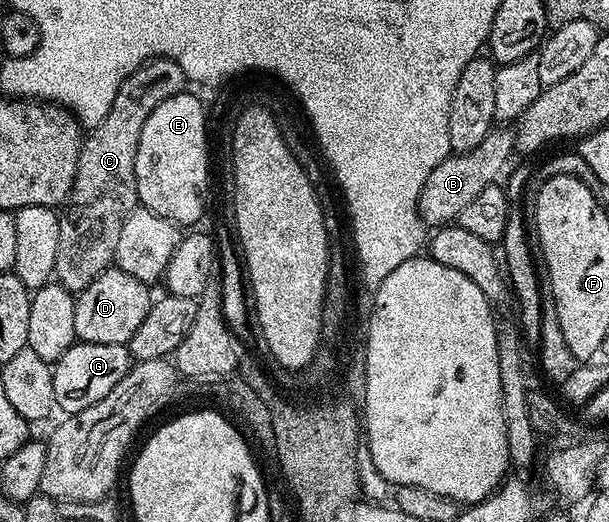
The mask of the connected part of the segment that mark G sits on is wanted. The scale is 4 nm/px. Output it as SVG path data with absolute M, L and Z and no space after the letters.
M75 342L52 366L55 407L65 415L74 415L94 405L130 372L133 364L134 360L127 345Z

